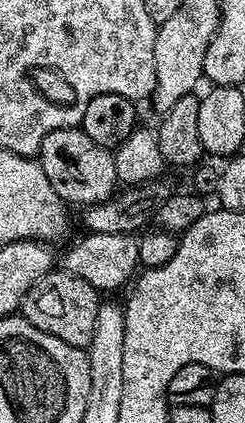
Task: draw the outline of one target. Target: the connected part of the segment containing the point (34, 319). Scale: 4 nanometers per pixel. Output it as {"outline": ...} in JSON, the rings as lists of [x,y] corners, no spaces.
{"outline":[[[52,272],[29,288],[23,298],[21,314],[33,328],[41,328],[41,332],[49,332],[49,336],[57,336],[57,340],[65,340],[70,346],[86,348],[97,328],[100,301],[100,291],[85,284],[85,280],[66,272]]]}

